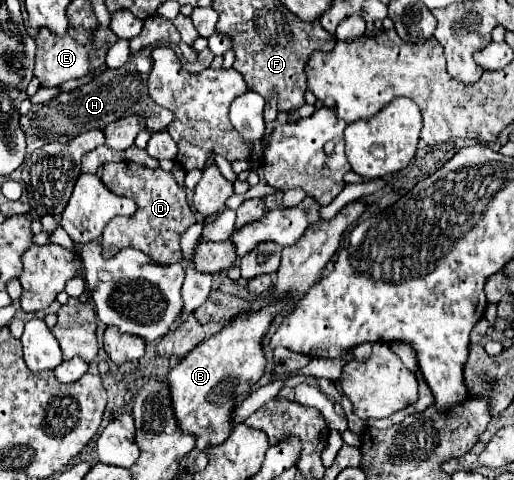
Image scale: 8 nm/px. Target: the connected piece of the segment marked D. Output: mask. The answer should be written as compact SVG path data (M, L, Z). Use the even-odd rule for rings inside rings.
M121 161L121 163L105 163L101 171L101 181L115 193L129 197L137 203L137 211L129 217L115 217L113 223L105 227L105 233L101 237L103 247L103 259L111 259L125 247L139 249L147 253L155 263L179 263L181 249L177 245L179 235L197 221L187 205L185 191L177 185L175 177L169 171L163 169L145 169L143 165L137 165L133 161Z

